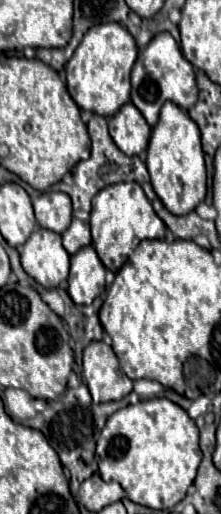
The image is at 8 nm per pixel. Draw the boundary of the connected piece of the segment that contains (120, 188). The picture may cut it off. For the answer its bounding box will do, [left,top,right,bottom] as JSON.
[90,182,166,272]

